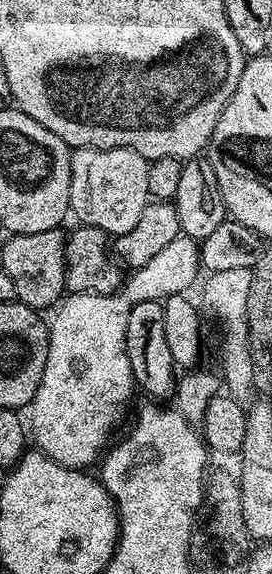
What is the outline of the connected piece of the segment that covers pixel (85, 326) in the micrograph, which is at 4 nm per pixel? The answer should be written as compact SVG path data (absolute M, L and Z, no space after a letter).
M178 236L147 264L136 267L116 294L62 297L57 315L48 323L49 347L42 380L27 407L27 426L38 449L73 469L89 468L100 459L110 441L109 433L133 398L133 390L135 394L131 360L127 360L127 316L131 316L131 308L136 302L150 301L153 286L189 292L201 269L198 243Z

